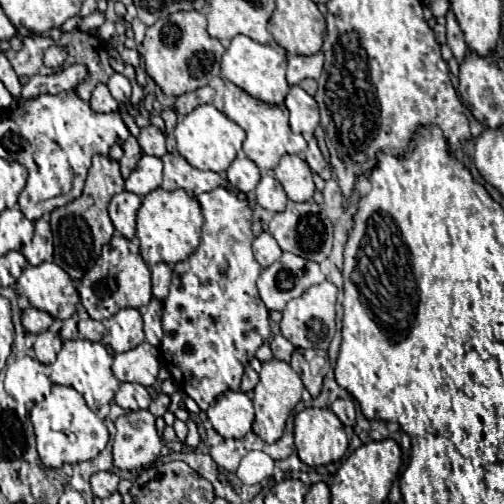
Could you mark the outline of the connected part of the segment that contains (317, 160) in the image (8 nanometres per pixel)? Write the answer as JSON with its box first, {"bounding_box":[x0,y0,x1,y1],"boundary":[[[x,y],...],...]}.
{"bounding_box":[305,135,327,173],"boundary":[[[313,135],[307,137],[307,145],[309,147],[307,147],[307,153],[305,153],[305,161],[307,161],[307,165],[311,167],[313,173],[321,173],[321,169],[327,167],[327,161],[323,159],[323,155],[321,155],[321,151],[319,151],[317,141],[315,141]]]}

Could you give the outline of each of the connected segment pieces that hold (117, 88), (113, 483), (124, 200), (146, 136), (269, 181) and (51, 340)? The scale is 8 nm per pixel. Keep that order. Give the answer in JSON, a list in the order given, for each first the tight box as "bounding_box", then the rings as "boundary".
[{"bounding_box":[107,73,131,103],"boundary":[[[115,73],[115,75],[109,79],[107,87],[109,87],[113,99],[119,101],[119,103],[125,103],[125,101],[131,97],[131,81],[129,81],[125,75]]]},{"bounding_box":[91,473,119,499],"boundary":[[[95,473],[91,477],[91,491],[95,497],[103,499],[117,491],[117,483],[119,483],[119,477],[113,473]]]},{"bounding_box":[109,191,141,239],"boundary":[[[123,191],[115,195],[109,203],[109,217],[117,233],[121,233],[127,239],[135,237],[135,217],[141,207],[141,197],[129,191]]]},{"bounding_box":[139,125,167,159],"boundary":[[[153,125],[141,129],[139,145],[141,145],[145,155],[155,155],[155,157],[161,159],[167,153],[167,149],[165,149],[165,135]]]},{"bounding_box":[255,175,287,211],"boundary":[[[271,175],[261,177],[255,193],[257,193],[257,203],[267,211],[281,211],[287,205],[287,195],[281,183]]]},{"bounding_box":[33,332,62,364],"boundary":[[[45,332],[38,335],[33,345],[36,359],[43,364],[53,363],[57,353],[60,351],[62,341],[59,335],[52,332]]]}]

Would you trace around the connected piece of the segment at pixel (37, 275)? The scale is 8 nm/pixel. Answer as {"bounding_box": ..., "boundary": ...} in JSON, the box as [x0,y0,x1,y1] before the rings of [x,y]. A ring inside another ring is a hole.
{"bounding_box":[17,263,79,319],"boundary":[[[41,263],[37,267],[27,265],[17,279],[17,293],[25,295],[31,307],[41,309],[55,319],[69,319],[75,313],[75,305],[79,303],[79,293],[73,285],[73,279],[55,263]]]}

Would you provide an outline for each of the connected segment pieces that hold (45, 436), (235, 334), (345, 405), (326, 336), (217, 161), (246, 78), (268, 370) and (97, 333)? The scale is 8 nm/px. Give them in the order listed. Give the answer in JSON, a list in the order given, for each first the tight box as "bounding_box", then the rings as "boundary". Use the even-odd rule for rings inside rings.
[{"bounding_box":[29,385,109,467],"boundary":[[[53,385],[49,397],[45,401],[35,403],[35,407],[29,412],[35,435],[37,435],[37,451],[41,457],[41,463],[45,467],[61,467],[65,463],[81,463],[97,457],[107,441],[109,441],[109,431],[105,423],[97,417],[95,411],[91,411],[79,391],[73,387],[61,387]]]},{"bounding_box":[159,187,271,411],"boundary":[[[225,187],[201,193],[195,199],[201,205],[201,213],[205,217],[203,235],[199,249],[187,261],[181,261],[173,267],[169,295],[163,303],[161,325],[165,335],[159,351],[161,363],[169,369],[177,387],[183,389],[203,411],[207,411],[217,395],[225,391],[239,391],[245,367],[255,357],[255,351],[271,337],[271,329],[269,311],[265,309],[265,305],[261,305],[261,297],[257,293],[257,277],[261,273],[261,267],[251,251],[253,209],[247,205],[247,201],[237,199]]]},{"bounding_box":[331,399,355,425],"boundary":[[[337,399],[333,405],[331,405],[333,413],[341,419],[343,425],[355,425],[355,407],[349,399]]]},{"bounding_box":[279,281,337,349],"boundary":[[[323,281],[321,285],[311,287],[299,299],[291,299],[283,309],[283,319],[279,323],[281,335],[301,349],[327,349],[335,335],[335,303],[337,287],[331,281]]]},{"bounding_box":[173,105,245,173],"boundary":[[[199,105],[197,109],[181,117],[177,121],[177,129],[173,135],[175,135],[175,147],[181,157],[185,157],[193,167],[201,171],[209,169],[215,173],[223,173],[231,165],[245,139],[245,131],[213,105]]]},{"bounding_box":[221,35,289,107],"boundary":[[[237,35],[231,45],[225,49],[223,59],[221,59],[221,77],[249,93],[251,97],[269,103],[269,105],[279,105],[283,107],[285,95],[289,93],[289,85],[285,81],[285,71],[287,71],[287,51],[279,45],[261,45],[255,43],[253,39],[245,35]]]},{"bounding_box":[253,361,303,443],"boundary":[[[267,361],[263,363],[261,375],[259,375],[259,383],[253,389],[253,403],[255,403],[255,419],[253,429],[255,433],[265,441],[265,443],[275,443],[277,439],[281,439],[283,431],[285,431],[285,423],[291,415],[291,411],[297,407],[297,403],[301,401],[303,395],[303,383],[301,377],[291,369],[289,363],[285,361]]]},{"bounding_box":[79,319,105,341],"boundary":[[[87,319],[87,321],[79,321],[79,333],[83,339],[89,341],[101,341],[105,335],[105,325],[95,321],[95,319]]]}]

